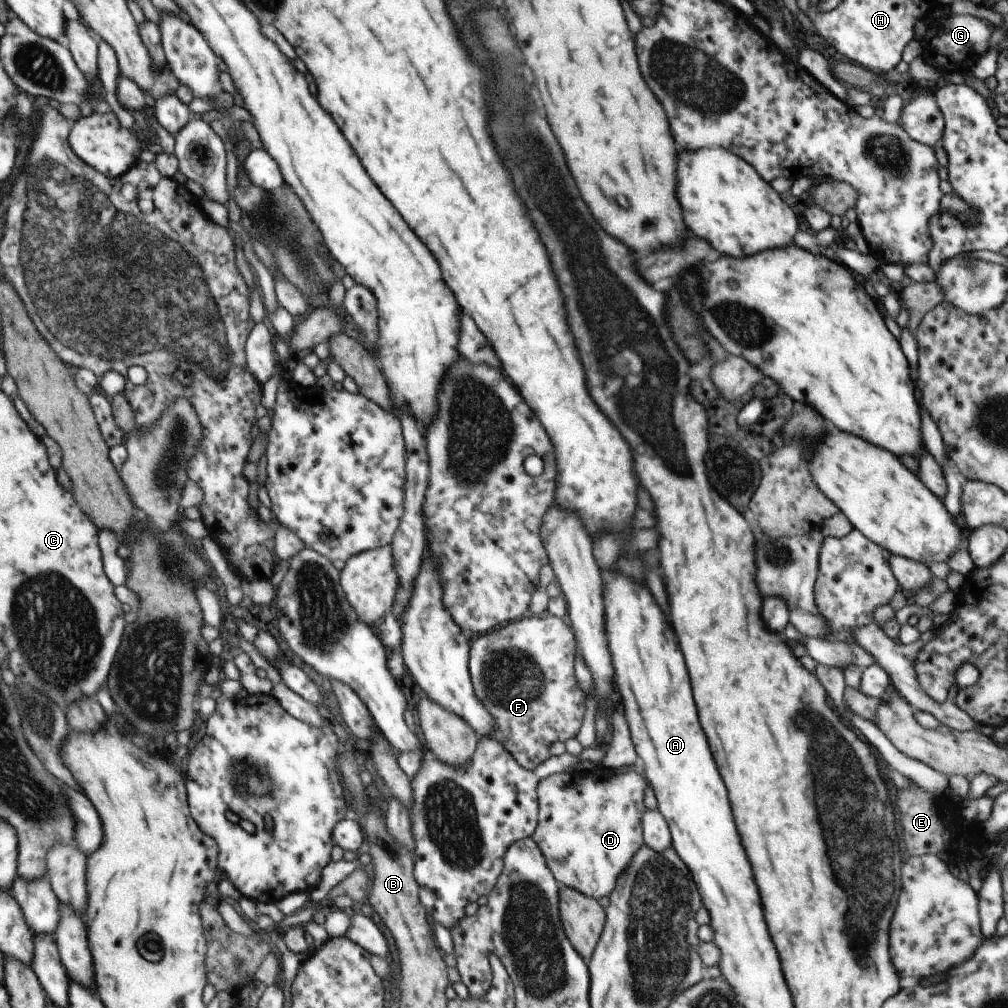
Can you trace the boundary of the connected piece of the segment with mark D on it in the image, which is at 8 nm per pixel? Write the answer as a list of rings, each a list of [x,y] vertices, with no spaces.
[[[596,768],[591,772],[580,769],[560,771],[539,780],[536,786],[537,826],[530,837],[540,847],[544,861],[560,886],[566,886],[596,900],[603,896],[608,897],[613,892],[617,877],[628,869],[638,854],[637,850],[644,845],[641,814],[645,810],[645,788],[645,780],[634,771],[619,774],[605,768]]]

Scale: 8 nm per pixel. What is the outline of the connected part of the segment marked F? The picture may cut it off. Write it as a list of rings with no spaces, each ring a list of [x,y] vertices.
[[[529,614],[517,622],[478,635],[469,646],[468,670],[473,670],[472,686],[477,686],[477,694],[481,694],[481,698],[489,702],[489,710],[497,714],[494,733],[498,741],[525,770],[533,770],[547,761],[553,742],[565,742],[580,732],[587,693],[579,690],[573,680],[573,648],[571,630],[556,616],[544,614]]]

